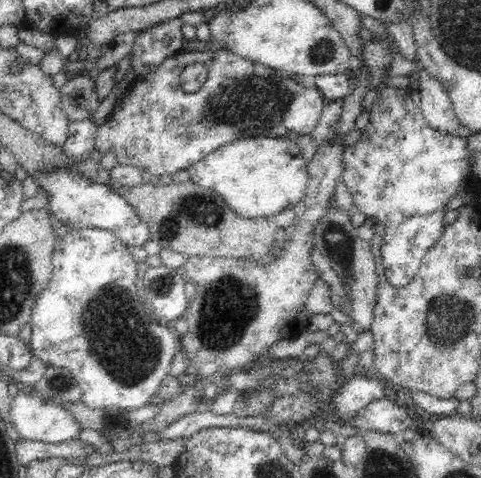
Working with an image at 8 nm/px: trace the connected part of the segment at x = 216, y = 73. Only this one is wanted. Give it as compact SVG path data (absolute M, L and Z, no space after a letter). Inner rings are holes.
M209 49L202 50L202 52L187 52L183 50L178 54L166 58L160 66L156 67L154 72L150 73L147 77L144 77L143 81L142 79L133 81L131 88L123 97L120 106L116 111L110 113L107 121L104 122L103 125L100 125L98 130L96 130L96 134L94 134L94 148L95 150L99 150L103 155L112 150L116 155L118 165L135 166L136 168L141 169L146 176L152 174L154 174L154 176L164 176L164 174L172 175L174 172L178 172L178 170L190 168L190 166L195 162L202 160L207 154L214 152L214 150L220 148L220 146L224 146L224 144L228 144L228 142L238 140L238 138L269 136L270 138L289 138L290 140L295 141L299 136L311 134L319 123L321 112L325 107L326 102L327 101L322 95L322 92L316 87L308 88L302 85L298 77L286 76L279 71L275 71L274 69L258 64L257 62L252 62L246 58L242 58L228 50L216 50L216 52L212 52L212 50ZM192 62L204 63L204 65L209 68L209 77L196 91L184 92L182 87L180 87L179 74L187 64L192 64Z

